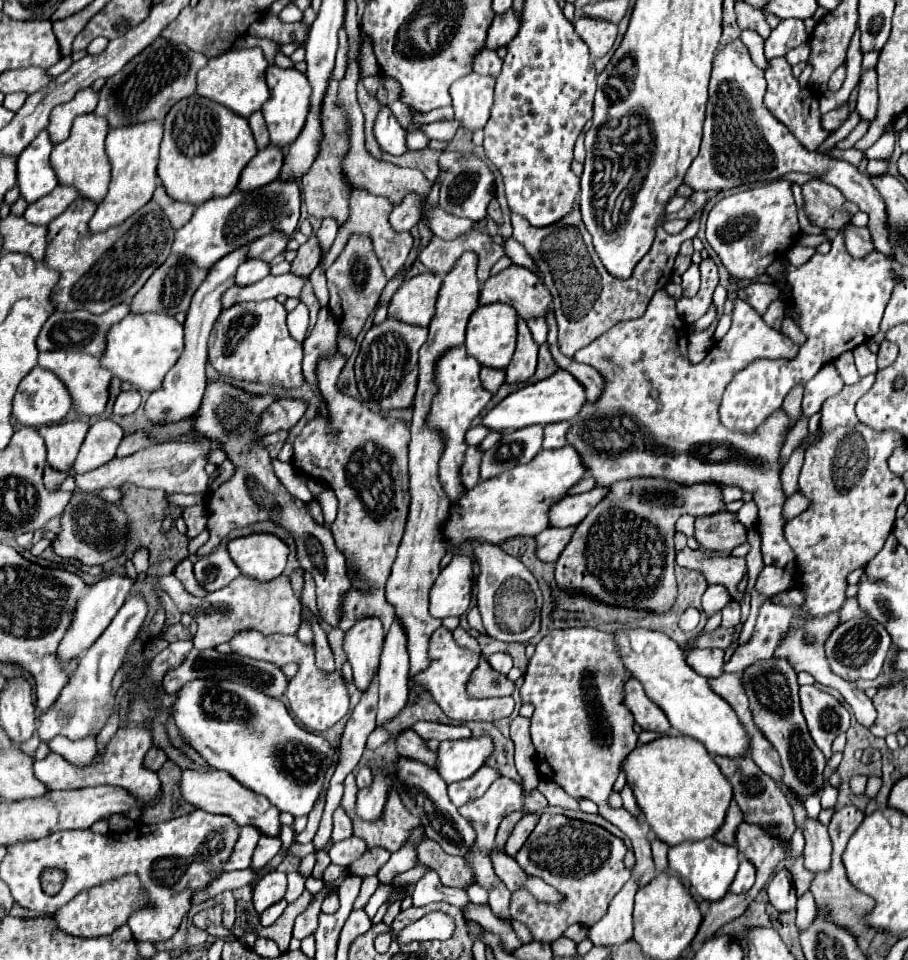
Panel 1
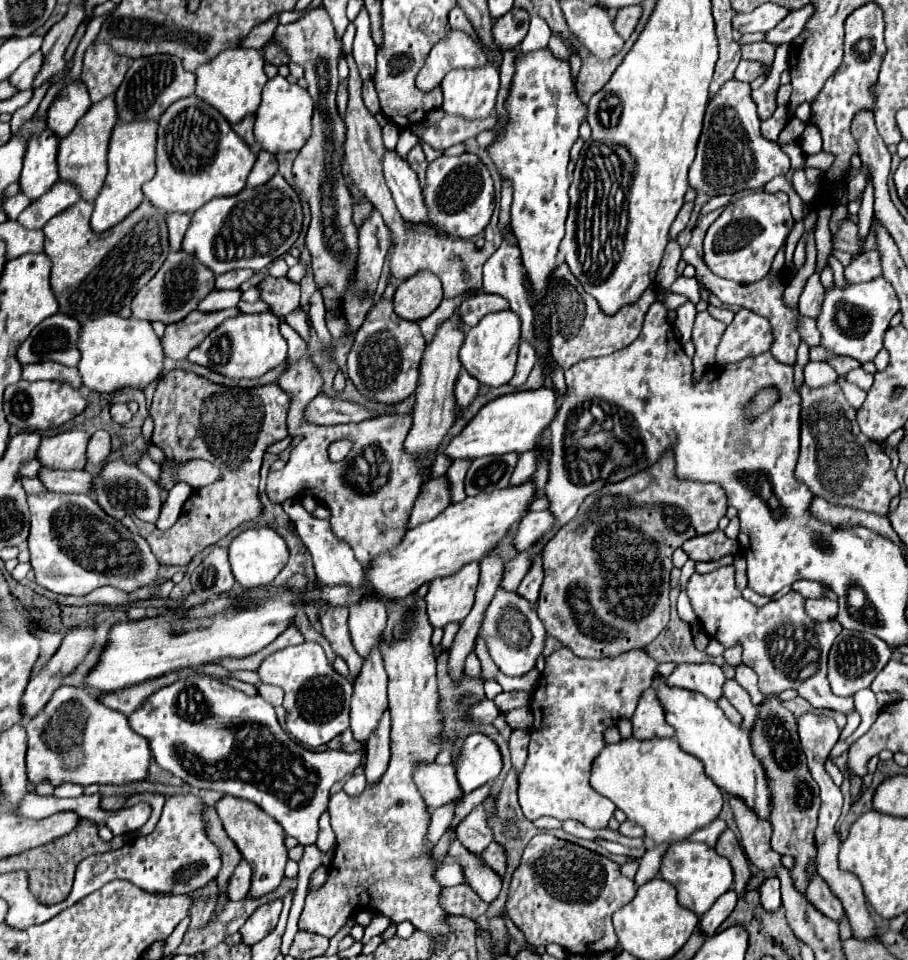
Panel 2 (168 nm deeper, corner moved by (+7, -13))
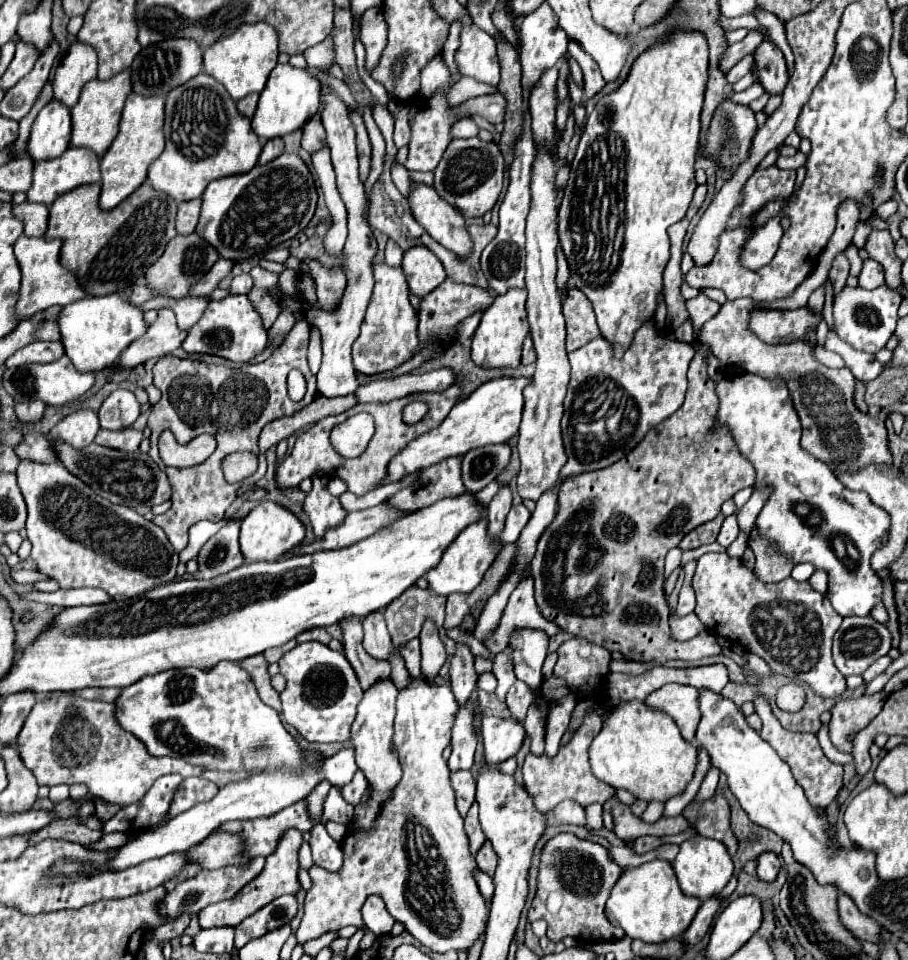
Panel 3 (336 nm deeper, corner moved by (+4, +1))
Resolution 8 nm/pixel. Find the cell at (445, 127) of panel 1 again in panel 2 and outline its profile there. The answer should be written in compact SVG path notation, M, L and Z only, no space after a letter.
M445 114L443 120L439 120L433 126L423 126L423 124L413 126L417 138L441 150L465 142L467 138L475 138L483 130L493 130L493 114L487 116L485 120L461 120L457 116Z

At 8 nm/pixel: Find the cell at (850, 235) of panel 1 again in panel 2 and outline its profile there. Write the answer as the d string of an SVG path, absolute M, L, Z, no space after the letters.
M869 250L853 258L851 266L845 268L845 278L849 284L859 284L859 282L869 282L881 276L881 260L877 250Z

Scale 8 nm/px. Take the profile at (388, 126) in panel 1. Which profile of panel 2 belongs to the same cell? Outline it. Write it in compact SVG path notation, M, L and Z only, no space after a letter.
M385 152L383 170L385 170L385 180L387 180L387 186L393 194L393 200L397 204L399 214L407 222L425 224L435 234L447 236L447 232L443 232L441 226L429 222L425 200L423 200L423 190L419 186L417 174L409 168L409 164L405 160L401 160L395 152Z

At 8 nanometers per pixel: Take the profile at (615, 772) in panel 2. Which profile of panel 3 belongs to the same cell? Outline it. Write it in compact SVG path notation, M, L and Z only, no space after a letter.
M620 702L618 706L614 706L614 710L612 710L610 718L604 722L600 734L592 740L588 754L590 754L592 774L600 782L606 782L618 790L626 790L644 802L652 802L652 800L668 802L670 798L680 796L686 790L688 782L692 782L694 770L698 766L698 746L694 746L692 742L682 738L676 722L672 718L668 718L660 710L648 708L644 702Z

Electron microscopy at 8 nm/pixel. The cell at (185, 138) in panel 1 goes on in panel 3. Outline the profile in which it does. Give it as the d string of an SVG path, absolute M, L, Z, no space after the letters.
M198 74L192 82L168 94L164 136L166 148L150 164L148 180L176 202L200 198L212 180L252 170L262 150L260 138L252 132L250 118L238 114L230 94L208 74Z

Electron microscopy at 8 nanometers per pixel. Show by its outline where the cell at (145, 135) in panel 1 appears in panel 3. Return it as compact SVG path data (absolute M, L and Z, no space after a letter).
M130 94L126 106L122 110L120 132L114 138L112 146L100 158L100 208L112 210L122 200L126 200L144 180L150 162L162 154L164 150L164 98L140 98L138 94Z

